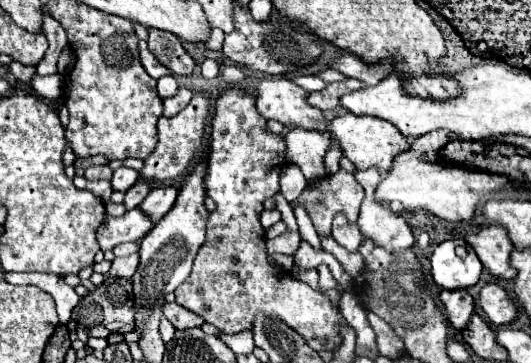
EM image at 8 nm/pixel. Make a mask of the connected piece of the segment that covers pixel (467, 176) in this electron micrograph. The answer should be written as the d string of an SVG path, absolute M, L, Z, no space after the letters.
M434 130L412 140L410 148L404 154L396 156L396 162L392 162L390 170L382 178L380 186L376 188L376 200L384 204L400 202L408 212L420 208L442 220L460 222L460 220L470 220L474 216L474 208L484 194L496 192L512 184L508 178L498 174L466 170L464 166L442 166L438 158L438 150L450 140L452 138L448 130Z

